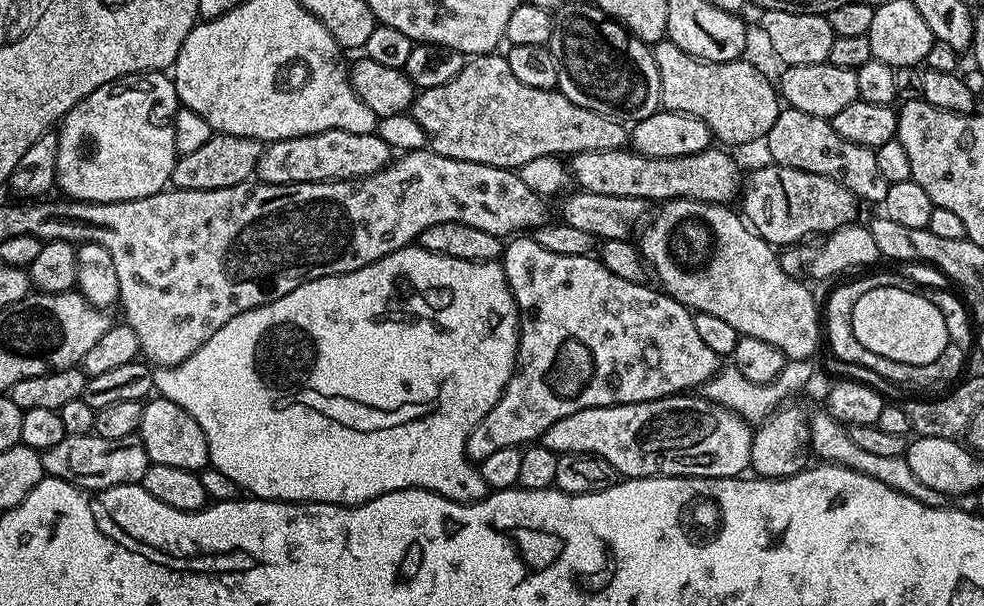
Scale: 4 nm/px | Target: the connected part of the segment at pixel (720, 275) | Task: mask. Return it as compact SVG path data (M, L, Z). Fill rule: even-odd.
M669 200L657 208L660 209L656 217L643 225L644 233L638 239L638 247L645 265L656 271L655 283L665 294L690 310L722 318L740 336L762 338L762 342L778 346L788 360L806 360L816 356L816 347L822 344L822 312L820 316L811 290L776 261L777 249L753 232L739 211L731 212L728 204L701 200Z

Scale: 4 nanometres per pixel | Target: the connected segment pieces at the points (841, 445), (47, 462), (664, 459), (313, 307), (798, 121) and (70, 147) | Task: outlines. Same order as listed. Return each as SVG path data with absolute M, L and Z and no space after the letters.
M826 410L815 412L809 417L811 426L811 453L823 463L846 465L847 468L858 470L868 477L877 478L878 482L883 482L886 486L898 490L907 496L922 502L924 505L934 505L943 507L947 503L947 496L944 493L930 489L925 483L918 482L910 470L907 459L904 456L879 457L878 454L869 454L866 450L859 449L854 440L848 434L848 428L834 419Z
M65 434L62 442L57 442L56 445L50 446L46 451L41 452L40 457L42 458L45 476L53 476L62 482L70 482L79 488L87 488L90 492L101 492L107 488L122 486L123 484L139 484L141 478L146 474L150 463L146 450L139 439L111 440L110 438L102 438L95 434L86 436L70 436Z
M677 394L637 404L611 404L574 410L574 414L558 418L558 422L544 432L542 442L562 456L597 456L599 460L610 462L610 466L614 466L614 470L624 478L708 476L711 480L720 480L723 476L740 478L749 471L754 428L748 424L751 423L735 410L715 400L707 400L703 394Z
M409 246L399 248L394 254L386 254L378 262L370 266L362 266L362 270L347 272L341 276L323 276L317 280L305 280L298 290L290 290L282 298L278 298L272 304L258 306L256 311L243 312L238 320L226 322L222 330L218 330L215 336L211 336L206 344L200 347L198 352L192 355L184 365L175 368L157 367L152 373L152 382L155 391L164 396L167 400L174 400L178 406L182 406L202 426L202 434L206 434L208 439L208 459L217 468L226 474L227 478L233 479L240 490L248 488L247 495L257 500L286 500L289 502L303 502L309 504L365 504L374 497L382 494L390 494L394 488L426 488L440 493L446 490L446 481L450 468L454 463L462 462L466 457L464 454L464 440L470 438L472 425L480 421L481 416L485 416L489 408L496 404L496 400L504 393L504 386L510 382L512 369L514 367L514 353L520 338L520 313L516 310L516 303L512 297L510 286L506 282L503 263L495 260L479 260L478 262L466 262L458 258L450 258L442 254L427 252L419 246Z
M785 107L778 114L774 126L770 126L767 144L768 152L772 155L769 156L771 163L838 180L861 201L869 200L876 206L883 205L889 185L878 167L876 149L858 146L858 142L846 142L846 138L834 130L831 119Z
M136 72L113 84L102 86L71 108L58 128L56 188L77 202L109 204L137 200L163 192L169 187L178 159L174 146L174 118L178 101L176 82L164 72Z

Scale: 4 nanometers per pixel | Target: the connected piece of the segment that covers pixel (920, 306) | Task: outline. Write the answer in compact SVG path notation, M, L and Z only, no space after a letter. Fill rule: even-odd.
M880 288L867 291L862 298L854 301L852 333L866 350L890 358L890 362L902 362L922 366L932 364L946 350L949 344L946 323L938 306L927 300L924 294L902 289Z

